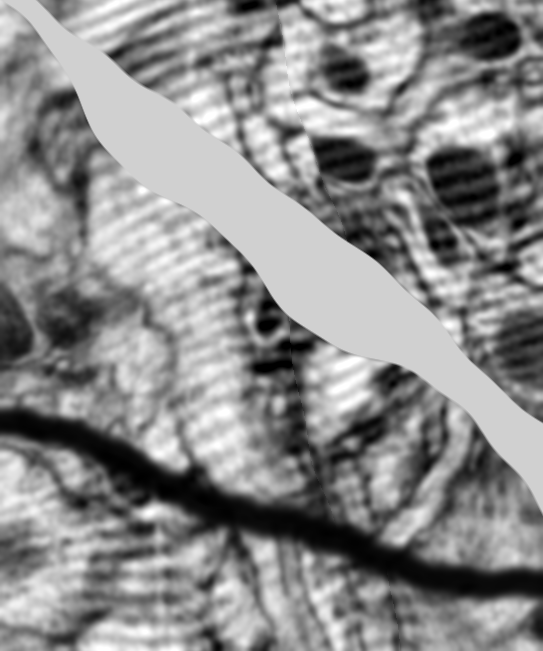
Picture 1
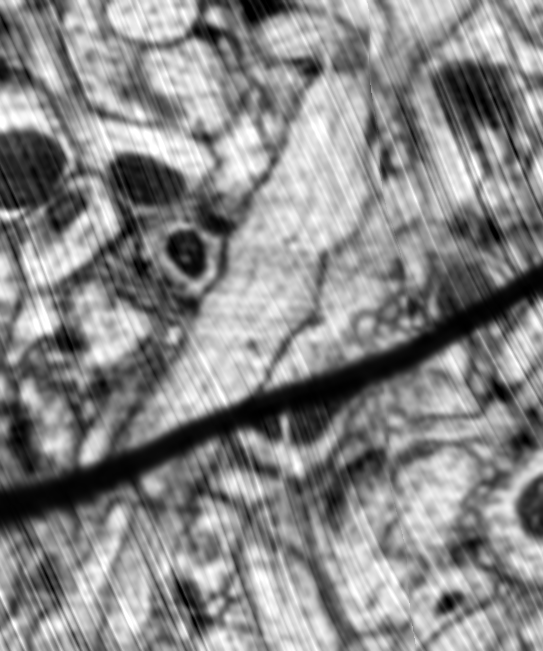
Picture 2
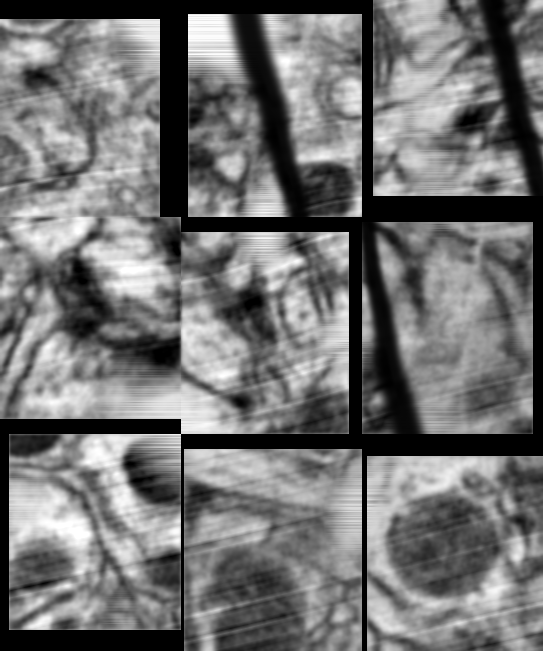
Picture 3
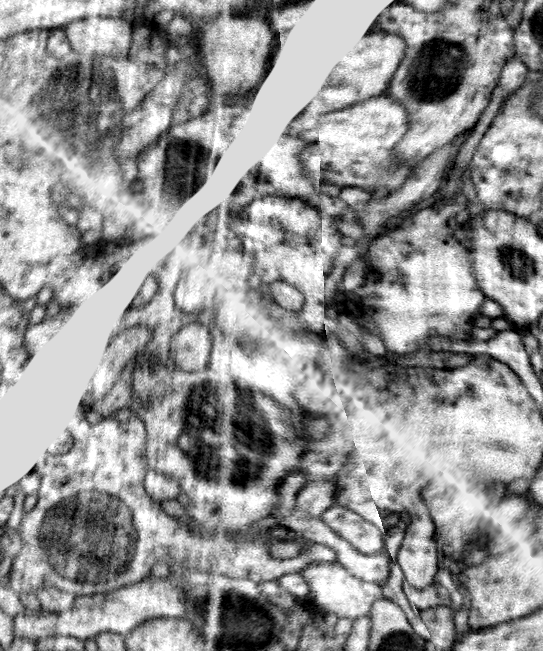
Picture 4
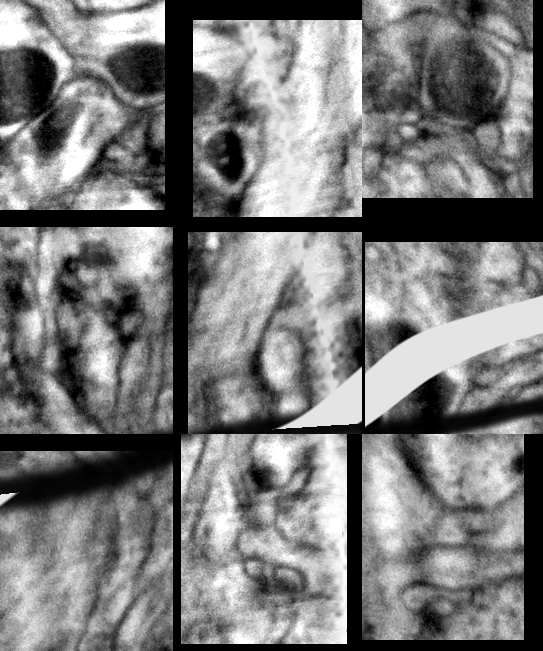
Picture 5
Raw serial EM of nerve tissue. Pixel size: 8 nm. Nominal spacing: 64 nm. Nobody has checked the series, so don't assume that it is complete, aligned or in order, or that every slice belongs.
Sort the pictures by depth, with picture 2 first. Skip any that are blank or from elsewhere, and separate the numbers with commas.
2, 5, 1, 3, 4

